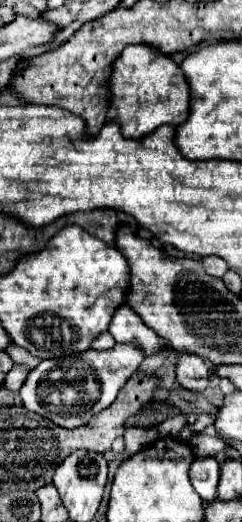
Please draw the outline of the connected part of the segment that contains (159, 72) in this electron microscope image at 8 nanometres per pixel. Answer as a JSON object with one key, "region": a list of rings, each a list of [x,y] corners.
{"region":[[[129,45],[113,63],[111,75],[111,119],[115,117],[125,137],[145,137],[169,123],[179,127],[189,117],[191,89],[181,67],[159,49],[149,45]]]}

